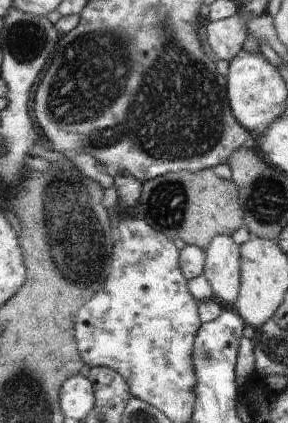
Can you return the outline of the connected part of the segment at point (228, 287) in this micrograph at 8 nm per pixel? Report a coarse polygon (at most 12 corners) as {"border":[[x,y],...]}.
{"border":[[226,234],[207,249],[204,275],[233,308],[241,290],[241,246]]}

